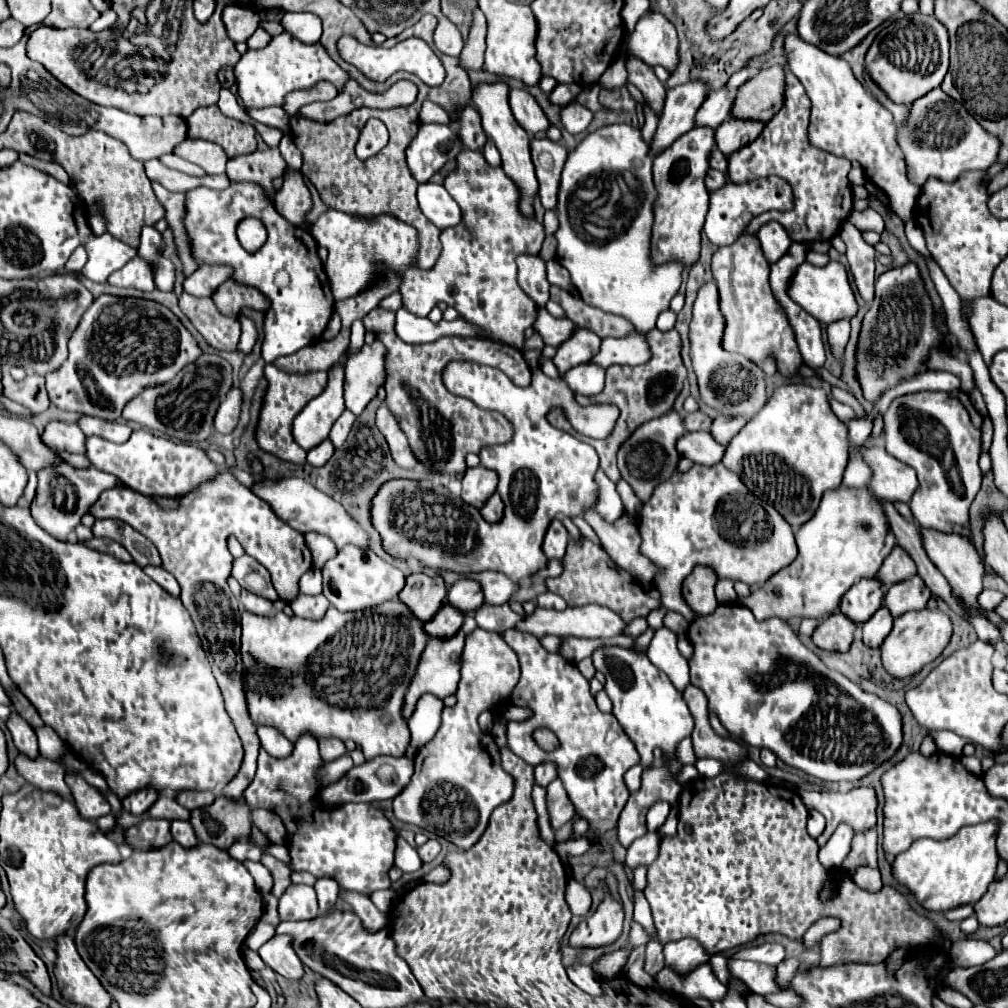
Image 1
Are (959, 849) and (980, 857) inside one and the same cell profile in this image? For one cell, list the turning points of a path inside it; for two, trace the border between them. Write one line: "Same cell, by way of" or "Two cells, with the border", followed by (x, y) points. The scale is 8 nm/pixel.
Same cell, by way of (960, 860)

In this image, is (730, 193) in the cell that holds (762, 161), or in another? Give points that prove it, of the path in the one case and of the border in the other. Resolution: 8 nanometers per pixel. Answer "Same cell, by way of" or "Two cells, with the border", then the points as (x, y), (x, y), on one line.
Two cells, with the border (728, 181), (740, 184), (770, 175), (779, 176), (779, 178), (788, 182), (792, 188), (794, 208), (786, 212), (773, 211)

